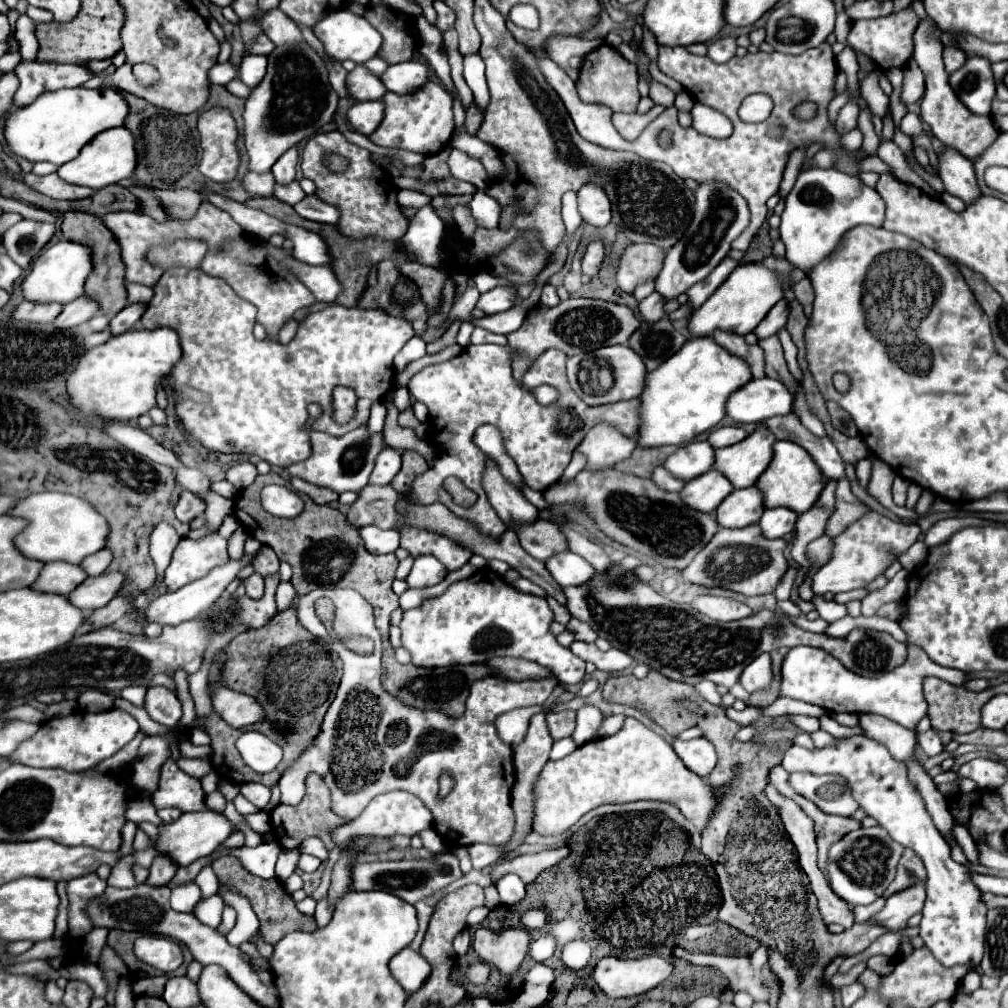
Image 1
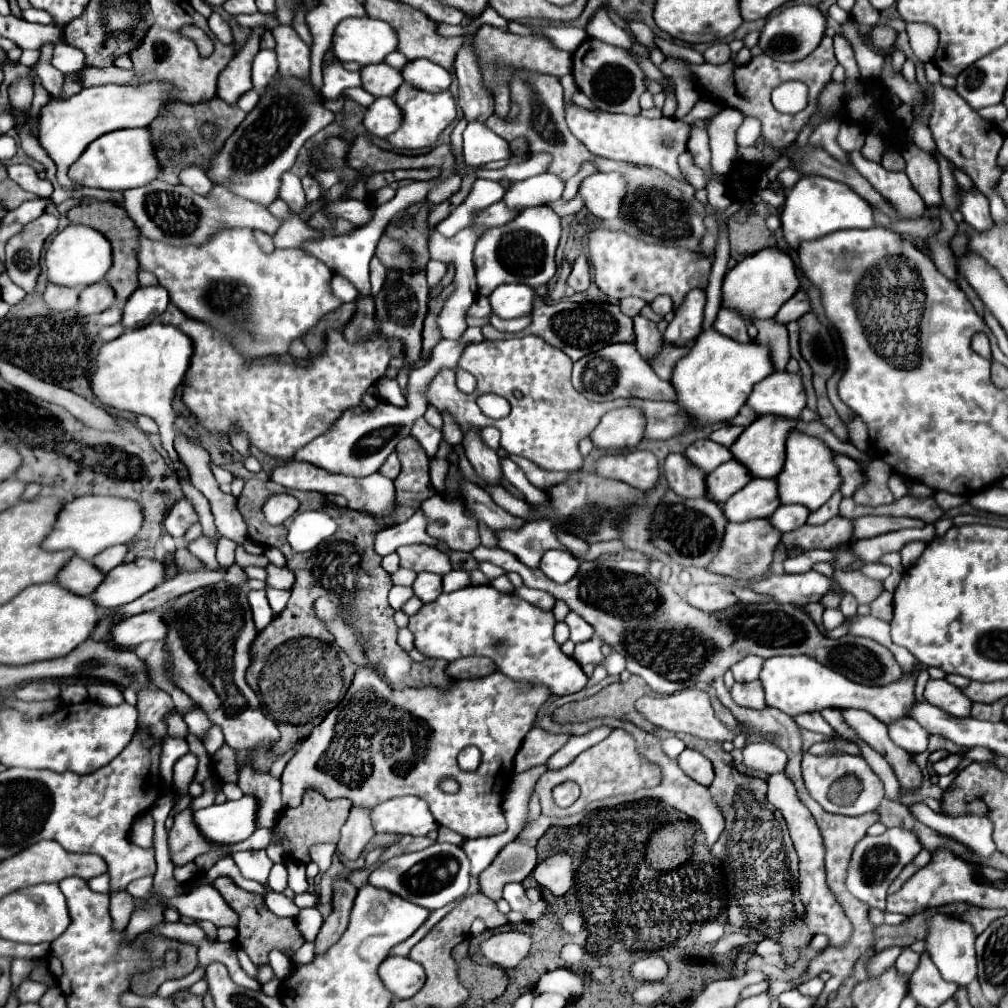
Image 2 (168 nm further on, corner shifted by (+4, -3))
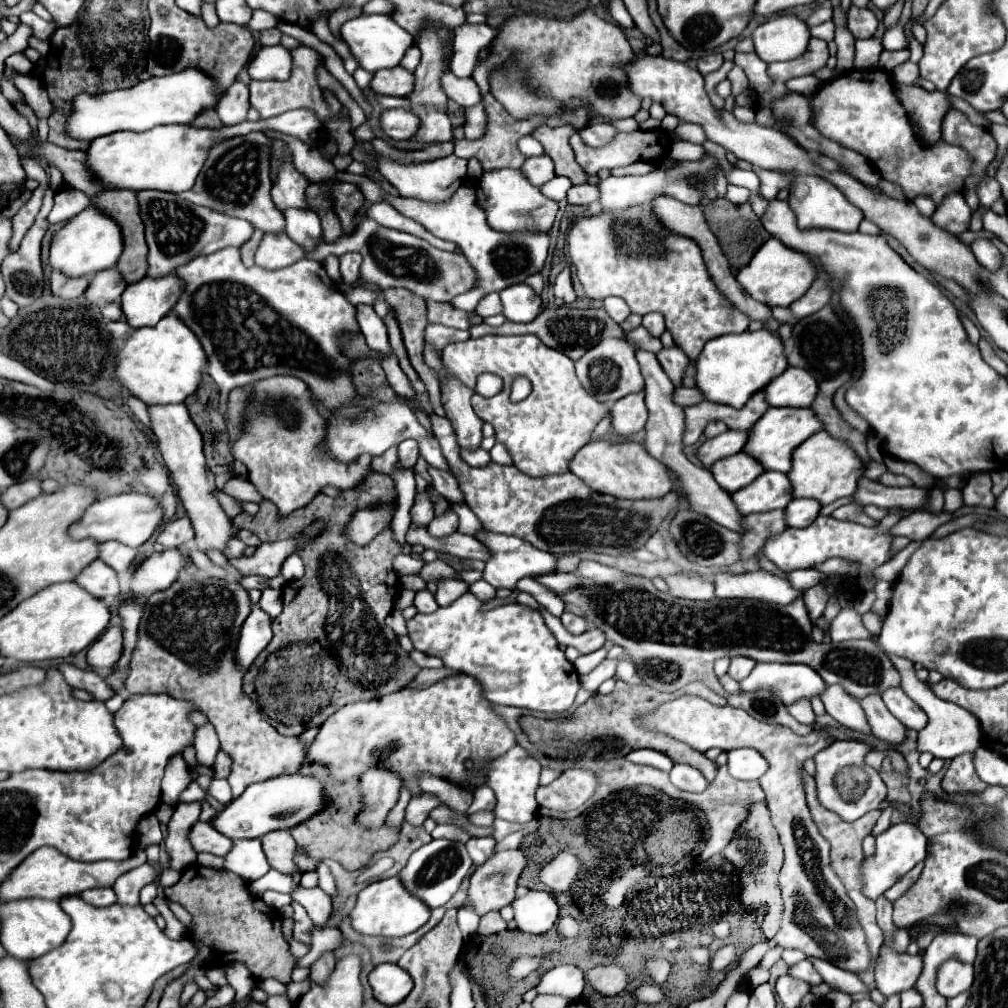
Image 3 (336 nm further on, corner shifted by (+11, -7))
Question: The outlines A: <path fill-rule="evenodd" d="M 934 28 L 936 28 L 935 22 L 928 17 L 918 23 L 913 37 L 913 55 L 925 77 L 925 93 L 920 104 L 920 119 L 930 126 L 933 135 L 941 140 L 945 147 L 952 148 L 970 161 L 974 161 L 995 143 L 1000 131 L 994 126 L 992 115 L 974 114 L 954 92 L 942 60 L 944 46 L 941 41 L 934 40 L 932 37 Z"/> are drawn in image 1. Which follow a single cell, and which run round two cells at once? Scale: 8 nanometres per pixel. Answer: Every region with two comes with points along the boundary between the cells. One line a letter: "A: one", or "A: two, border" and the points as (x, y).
A: one

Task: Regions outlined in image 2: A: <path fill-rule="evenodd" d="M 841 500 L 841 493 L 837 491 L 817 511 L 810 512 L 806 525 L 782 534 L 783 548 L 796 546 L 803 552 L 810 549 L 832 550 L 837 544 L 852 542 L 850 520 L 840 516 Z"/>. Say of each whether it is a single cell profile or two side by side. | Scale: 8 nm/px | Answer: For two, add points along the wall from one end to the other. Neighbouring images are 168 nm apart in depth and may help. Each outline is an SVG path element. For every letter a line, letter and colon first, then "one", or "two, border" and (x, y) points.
A: two, border (839, 516), (833, 516), (823, 524), (806, 524)

